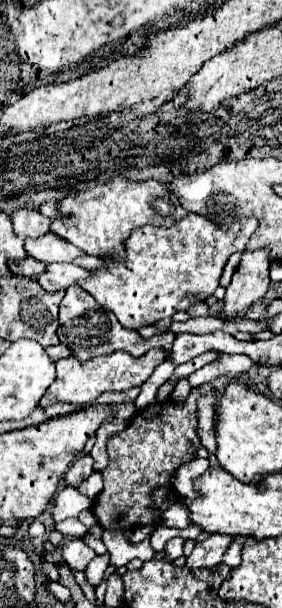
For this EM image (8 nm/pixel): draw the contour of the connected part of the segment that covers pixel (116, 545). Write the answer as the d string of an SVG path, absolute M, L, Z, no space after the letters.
M104 530L102 542L110 554L110 566L114 566L116 570L126 566L134 558L140 558L142 562L146 562L146 560L152 560L156 556L154 550L150 548L149 538L144 538L142 542L134 544L134 542L126 540L122 536L122 532L118 532L118 530Z

